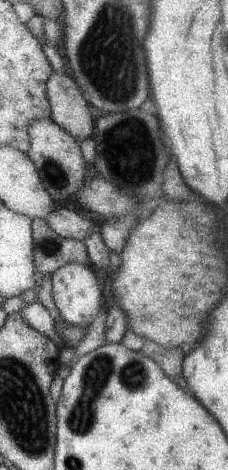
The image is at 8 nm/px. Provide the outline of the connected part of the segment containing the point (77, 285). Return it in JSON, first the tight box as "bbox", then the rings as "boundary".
{"bbox":[49,262,102,328],"boundary":[[[74,262],[63,264],[49,276],[51,280],[50,294],[53,299],[54,309],[60,320],[67,325],[85,328],[92,322],[102,301],[102,292],[95,272],[89,265],[80,266]]]}

